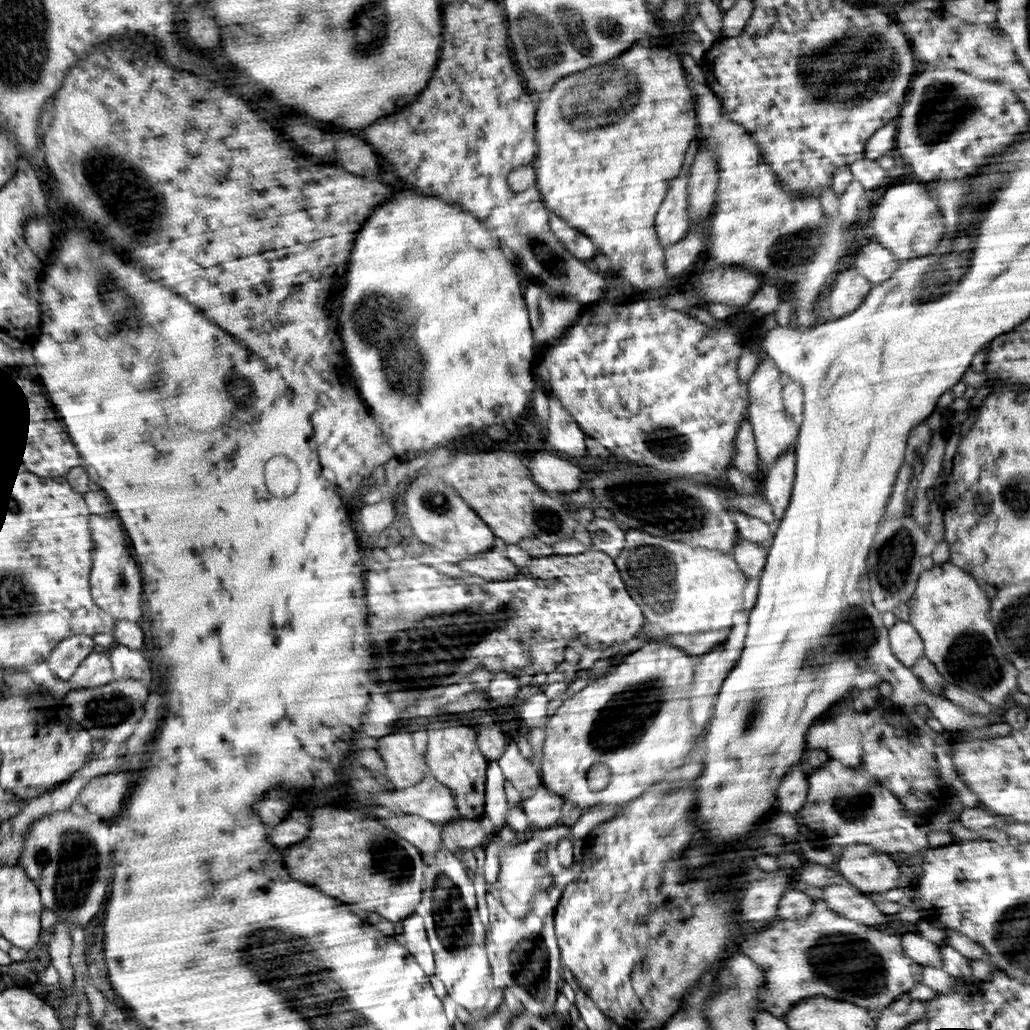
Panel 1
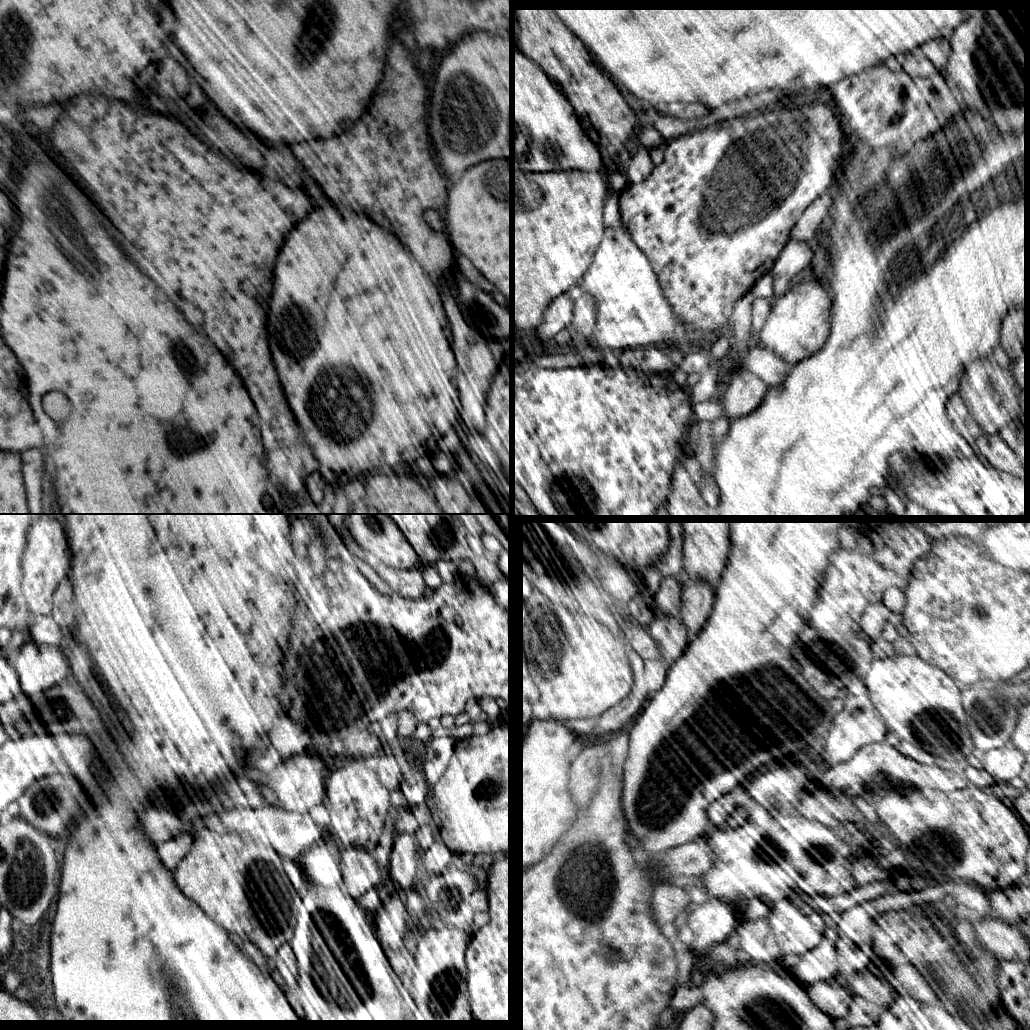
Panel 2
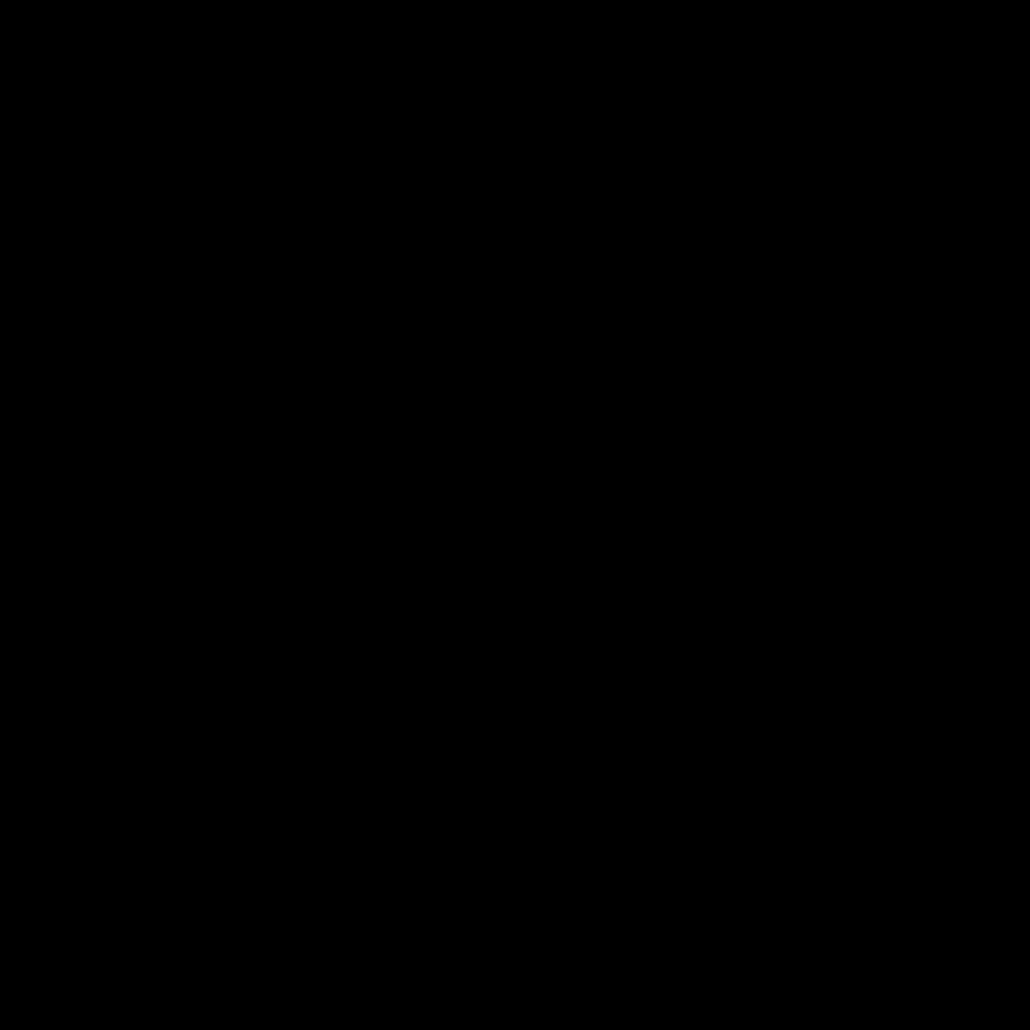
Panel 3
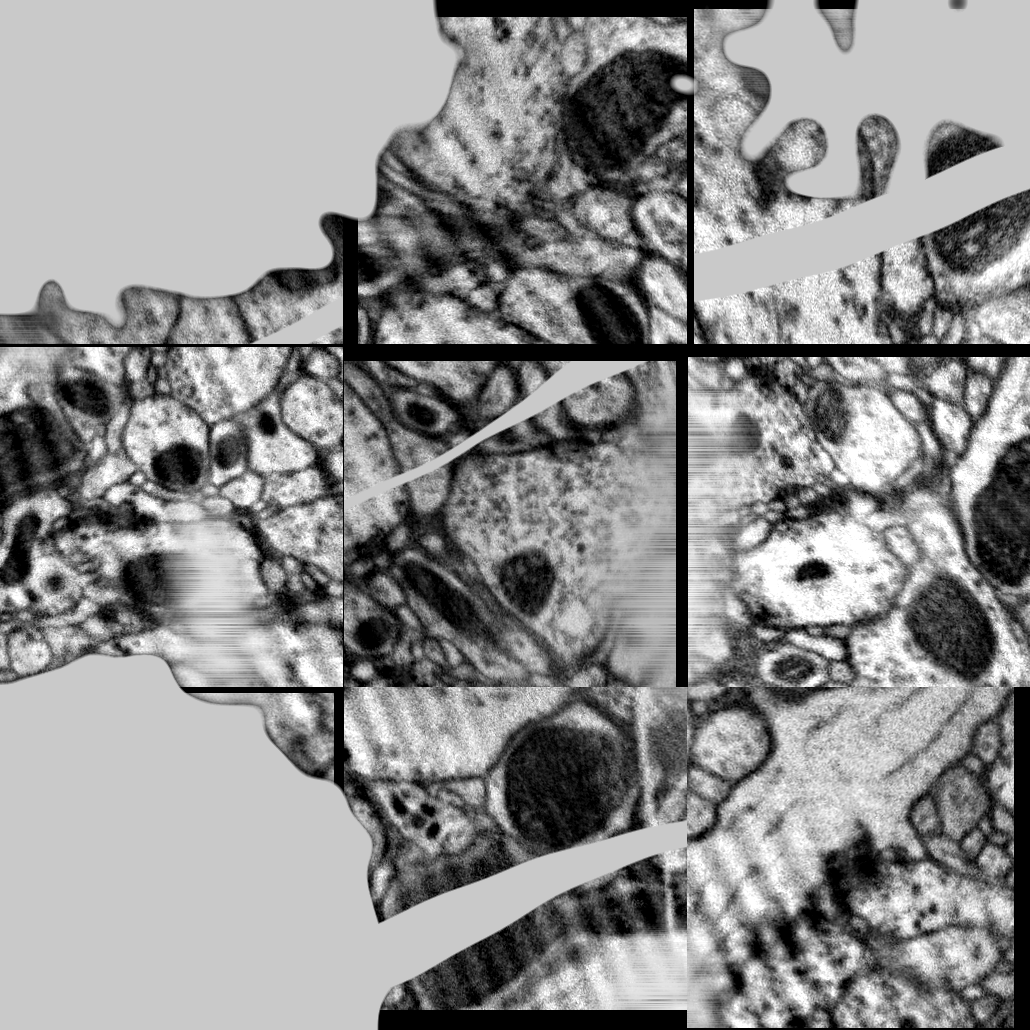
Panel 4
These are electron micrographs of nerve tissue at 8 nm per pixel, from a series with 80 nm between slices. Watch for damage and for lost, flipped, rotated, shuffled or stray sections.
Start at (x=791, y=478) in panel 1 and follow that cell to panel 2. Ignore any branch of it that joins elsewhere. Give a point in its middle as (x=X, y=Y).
(x=697, y=597)

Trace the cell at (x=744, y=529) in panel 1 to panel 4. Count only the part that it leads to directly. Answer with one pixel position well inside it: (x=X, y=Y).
(x=951, y=422)

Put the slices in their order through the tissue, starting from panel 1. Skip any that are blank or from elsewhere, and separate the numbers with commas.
1, 2, 4

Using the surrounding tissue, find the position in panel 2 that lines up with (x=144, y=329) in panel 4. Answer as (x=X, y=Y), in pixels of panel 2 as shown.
(x=546, y=276)

